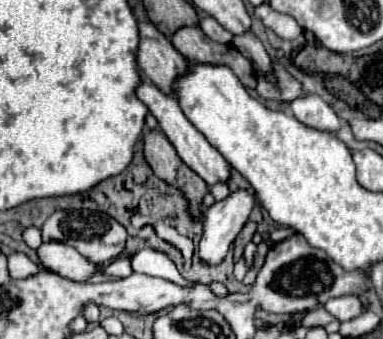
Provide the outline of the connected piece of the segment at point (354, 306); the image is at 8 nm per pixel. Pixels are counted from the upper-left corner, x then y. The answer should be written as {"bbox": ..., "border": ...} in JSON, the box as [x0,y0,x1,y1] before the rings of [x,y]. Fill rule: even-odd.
{"bbox":[325,294,363,320],"border":[[[349,294],[349,296],[339,296],[339,298],[331,298],[325,302],[325,310],[331,312],[337,320],[353,320],[357,316],[363,314],[363,302],[359,300],[359,296]]]}

